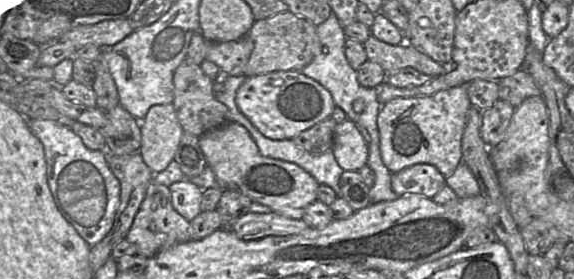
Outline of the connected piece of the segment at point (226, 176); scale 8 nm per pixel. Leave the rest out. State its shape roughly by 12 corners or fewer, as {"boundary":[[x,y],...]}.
{"boundary":[[228,121],[199,145],[222,190],[293,219],[320,184]]}

